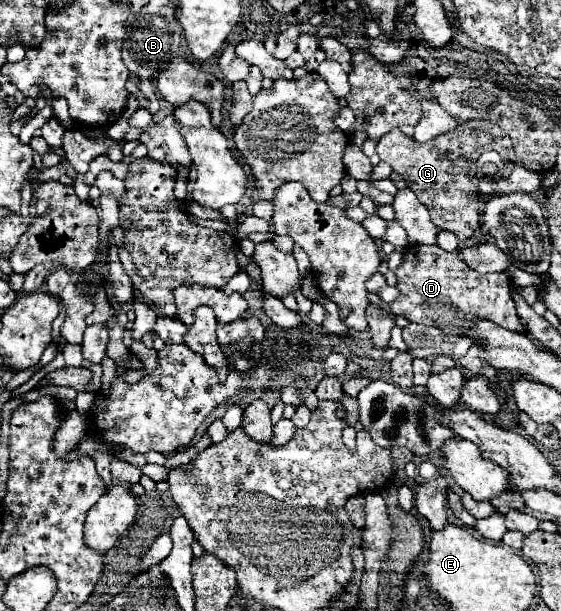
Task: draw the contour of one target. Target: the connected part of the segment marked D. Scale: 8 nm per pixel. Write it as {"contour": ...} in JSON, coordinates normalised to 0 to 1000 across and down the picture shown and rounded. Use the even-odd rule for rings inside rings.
{"contour":[[[729,403],[718,412],[718,429],[715,435],[704,442],[708,458],[711,458],[711,488],[701,491],[693,498],[697,511],[704,517],[718,517],[729,527],[743,527],[754,534],[775,534],[786,537],[797,547],[825,547],[825,540],[832,540],[832,534],[840,534],[840,527],[847,527],[847,520],[865,520],[882,527],[886,534],[897,534],[904,540],[932,540],[932,530],[925,527],[925,517],[918,514],[918,498],[911,491],[911,478],[907,478],[907,455],[900,445],[893,448],[854,448],[847,442],[840,442],[822,422],[818,422],[818,409],[815,412],[793,412],[783,403]]]}

